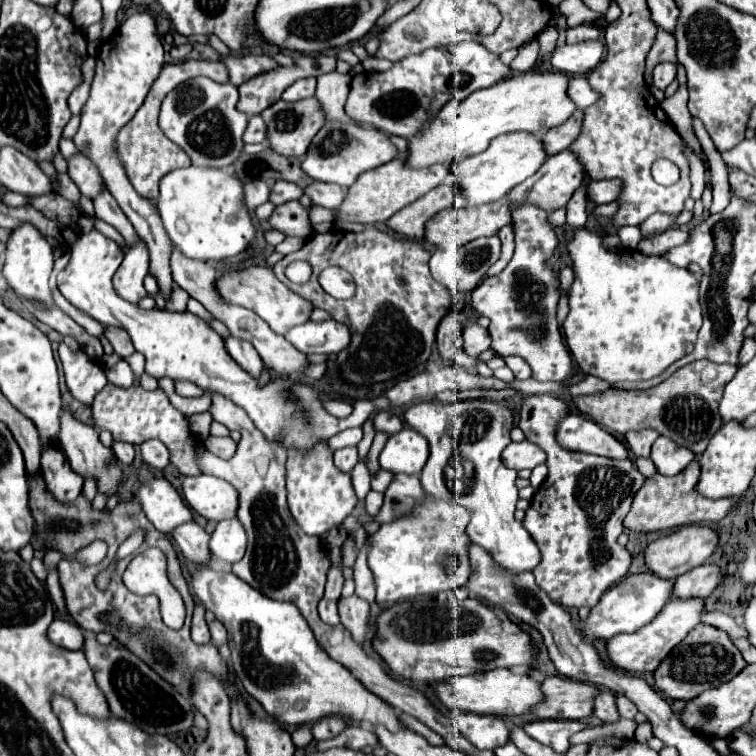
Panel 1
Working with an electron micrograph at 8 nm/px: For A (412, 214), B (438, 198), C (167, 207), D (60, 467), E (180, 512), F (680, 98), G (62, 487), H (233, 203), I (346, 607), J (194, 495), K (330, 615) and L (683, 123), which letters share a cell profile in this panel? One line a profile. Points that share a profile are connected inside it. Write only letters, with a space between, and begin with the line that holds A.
A B
C H
D G
E
F L
I
J
K

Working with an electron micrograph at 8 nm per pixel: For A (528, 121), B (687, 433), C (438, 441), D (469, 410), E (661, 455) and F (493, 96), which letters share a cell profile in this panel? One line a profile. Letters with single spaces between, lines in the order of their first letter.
A F
B
C D
E

